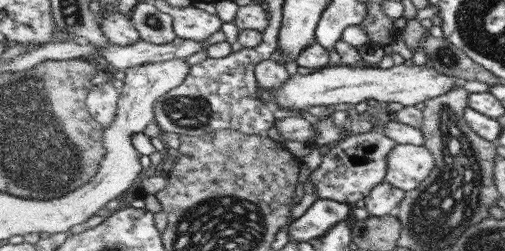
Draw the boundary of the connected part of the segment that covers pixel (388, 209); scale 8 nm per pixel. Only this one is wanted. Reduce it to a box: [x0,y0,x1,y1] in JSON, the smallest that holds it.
[364,180,405,216]

